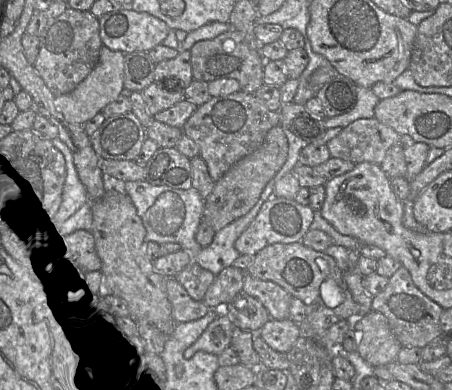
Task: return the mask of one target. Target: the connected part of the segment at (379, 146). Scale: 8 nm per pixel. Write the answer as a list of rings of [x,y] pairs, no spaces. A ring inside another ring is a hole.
[[[373,117],[358,119],[347,125],[326,143],[326,147],[331,158],[380,166],[392,146],[405,147],[413,143],[416,142],[409,136],[401,136]]]

